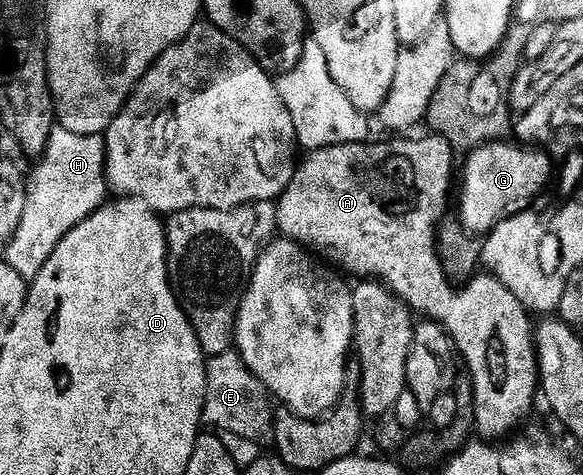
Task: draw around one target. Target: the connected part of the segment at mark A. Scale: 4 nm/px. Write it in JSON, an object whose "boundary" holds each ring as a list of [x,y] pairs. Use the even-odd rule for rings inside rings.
{"boundary":[[[431,133],[425,134],[425,136],[425,139],[392,137],[389,143],[372,143],[373,141],[347,143],[346,145],[334,145],[326,149],[307,152],[299,160],[296,170],[292,172],[290,185],[280,195],[276,203],[276,225],[279,234],[283,238],[293,239],[301,247],[311,249],[317,256],[323,257],[329,264],[335,265],[337,268],[345,267],[345,269],[340,269],[347,272],[349,276],[360,275],[356,277],[364,281],[379,281],[383,283],[389,291],[393,291],[413,312],[419,313],[421,311],[424,314],[421,316],[439,323],[448,332],[448,337],[452,340],[459,358],[463,362],[464,359],[468,362],[466,373],[472,378],[474,421],[476,422],[475,434],[484,441],[500,441],[513,434],[511,431],[531,413],[536,399],[538,403],[540,360],[534,346],[534,319],[528,308],[522,305],[522,301],[518,301],[518,297],[514,297],[514,293],[510,293],[510,289],[506,285],[502,285],[502,281],[498,281],[496,276],[491,273],[477,274],[475,277],[469,279],[467,283],[460,286],[449,283],[436,252],[436,228],[439,227],[440,220],[444,218],[446,212],[449,210],[448,190],[452,187],[452,158],[454,158],[454,152],[451,145],[442,136]]]}

